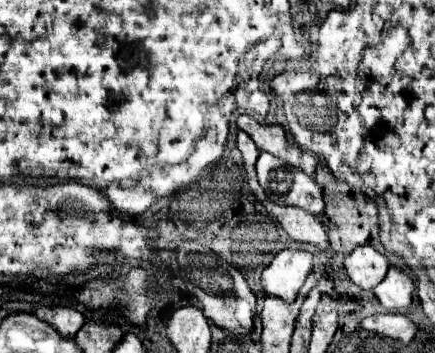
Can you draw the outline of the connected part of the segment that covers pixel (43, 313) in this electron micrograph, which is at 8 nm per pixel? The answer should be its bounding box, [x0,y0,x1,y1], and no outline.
[29,305,85,337]

